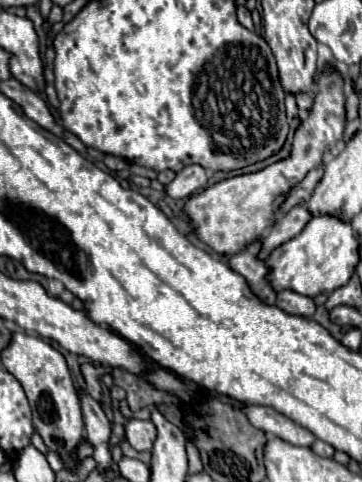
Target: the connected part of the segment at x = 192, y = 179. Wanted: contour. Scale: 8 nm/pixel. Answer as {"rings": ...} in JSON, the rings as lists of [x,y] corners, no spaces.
{"rings":[[[187,165],[177,173],[177,177],[167,185],[167,195],[173,199],[185,199],[207,185],[207,169],[201,165]]]}

